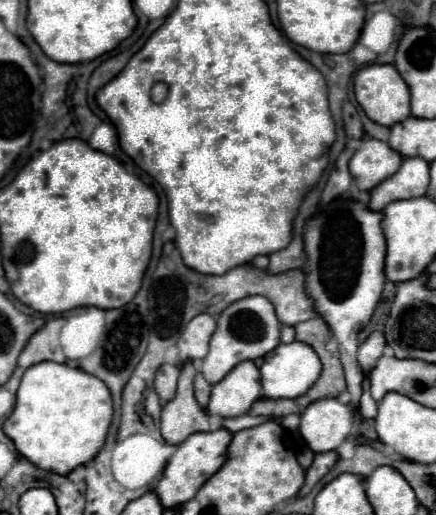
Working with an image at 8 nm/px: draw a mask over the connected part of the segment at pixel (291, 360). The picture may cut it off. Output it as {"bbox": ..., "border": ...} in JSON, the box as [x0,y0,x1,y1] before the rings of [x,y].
{"bbox":[260,341,322,399],"border":[[[292,341],[288,345],[280,343],[274,351],[270,351],[264,357],[264,363],[260,367],[262,395],[268,399],[296,399],[314,385],[320,371],[322,371],[320,357],[308,343],[302,343],[302,341]]]}

